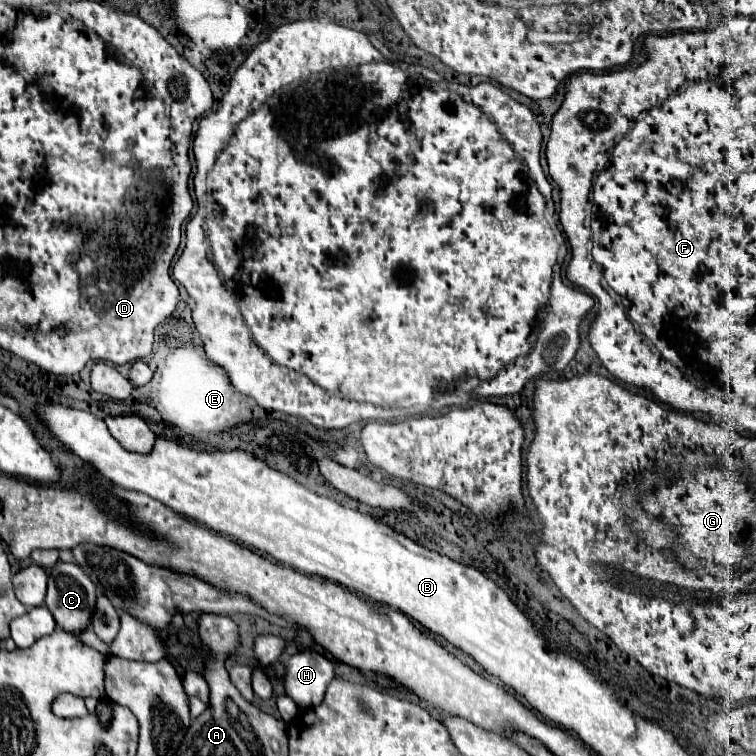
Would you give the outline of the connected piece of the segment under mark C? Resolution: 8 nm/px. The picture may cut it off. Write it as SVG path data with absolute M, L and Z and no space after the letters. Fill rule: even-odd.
M57 562L49 570L49 586L47 586L45 604L47 604L49 612L53 614L55 622L63 630L67 630L67 632L79 632L79 630L83 630L83 628L89 626L89 620L91 620L91 614L93 614L93 608L95 608L95 584L83 572L83 568L79 568L77 564Z

